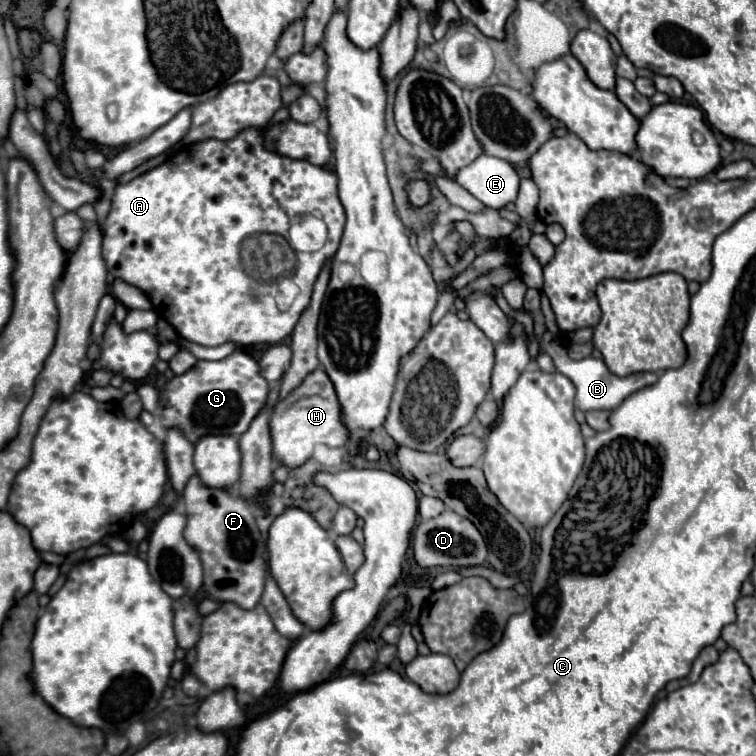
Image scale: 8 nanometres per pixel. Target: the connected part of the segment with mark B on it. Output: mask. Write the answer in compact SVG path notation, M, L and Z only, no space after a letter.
M546 332L544 334L544 340L542 340L542 348L552 356L554 360L554 366L560 374L568 376L576 388L576 398L574 398L574 406L580 408L582 412L588 412L588 410L616 410L632 392L638 392L640 388L646 388L646 386L652 386L656 384L658 380L658 374L654 372L642 372L642 374L630 374L626 378L618 378L616 374L612 374L604 360L602 358L582 358L582 360L572 360L566 356L564 348L556 342L556 338Z

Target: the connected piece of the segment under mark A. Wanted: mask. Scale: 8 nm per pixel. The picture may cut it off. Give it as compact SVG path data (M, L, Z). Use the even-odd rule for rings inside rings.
M252 126L252 128L244 128L240 130L234 138L230 140L202 140L202 142L196 142L196 144L190 144L186 148L182 148L176 156L172 156L170 160L166 160L164 164L140 174L138 178L126 182L126 184L120 184L116 186L116 192L114 192L114 198L112 198L112 208L110 208L110 214L106 218L106 236L104 236L104 244L102 244L102 252L104 252L104 260L106 260L106 266L108 270L126 280L128 284L140 288L148 300L152 302L152 308L154 312L164 318L176 332L178 336L182 336L184 340L190 340L194 344L200 344L200 346L220 346L220 344L226 344L226 342L234 342L238 348L242 350L248 350L248 352L262 352L266 350L268 346L274 346L278 342L282 342L284 338L288 338L302 312L308 308L310 304L310 296L312 296L312 288L314 288L314 282L320 274L320 270L324 268L326 262L330 262L340 246L340 240L342 240L342 230L344 230L344 220L346 220L346 212L344 212L344 206L338 198L338 190L336 190L336 184L338 184L338 178L334 172L330 170L324 170L320 166L314 166L306 160L288 160L288 156L276 156L276 152L272 152L270 148L264 148L264 136L260 136L260 132L264 132L266 126ZM298 216L314 216L314 218L320 218L326 222L328 226L328 238L324 242L324 246L316 252L298 252L298 266L296 266L296 272L294 272L294 282L300 286L300 294L296 296L296 300L292 302L292 308L286 310L286 312L280 312L276 308L276 302L274 302L274 292L276 292L276 284L274 282L258 282L254 280L252 276L248 276L240 264L240 244L244 240L244 230L264 230L264 232L274 232L274 234L282 234L286 236L288 234L288 228L292 226L292 222L298 218Z

